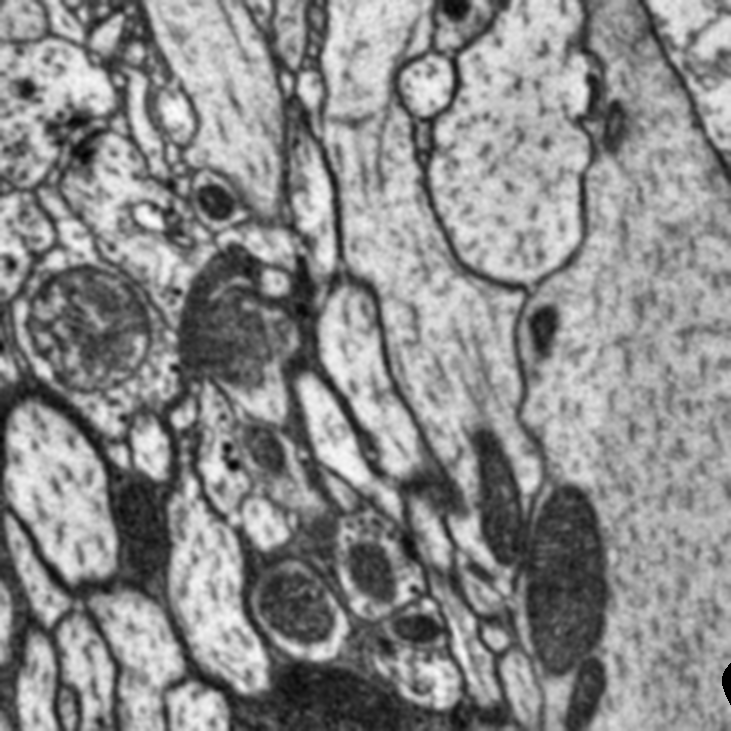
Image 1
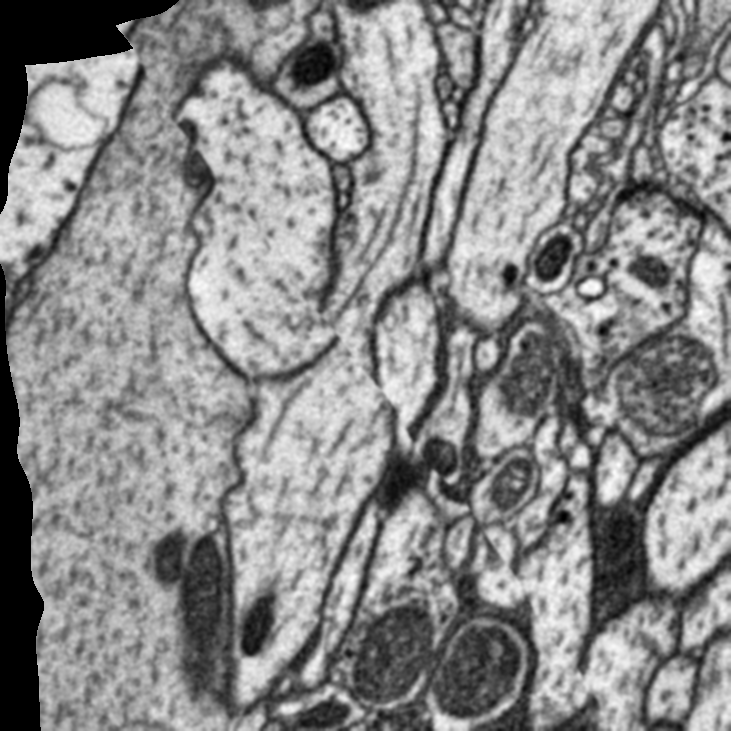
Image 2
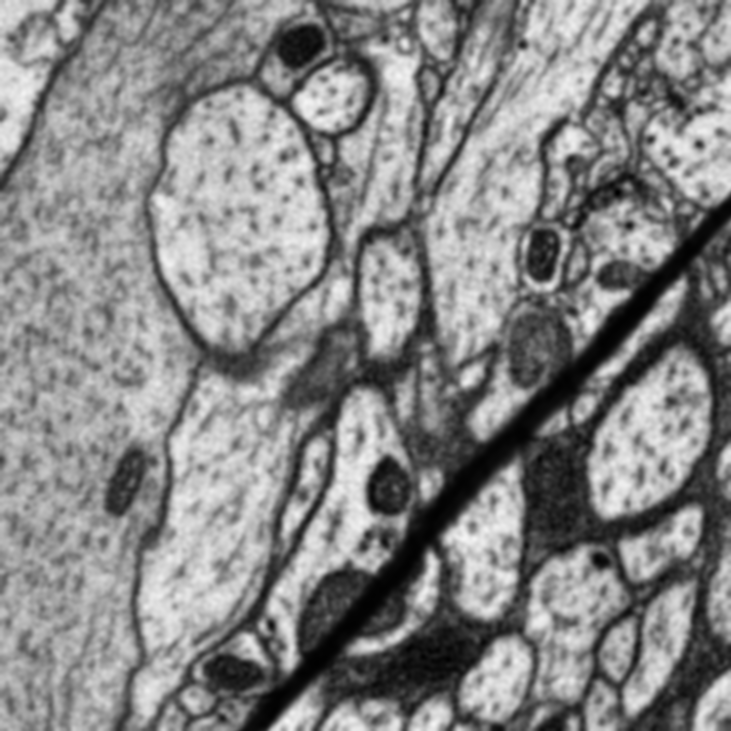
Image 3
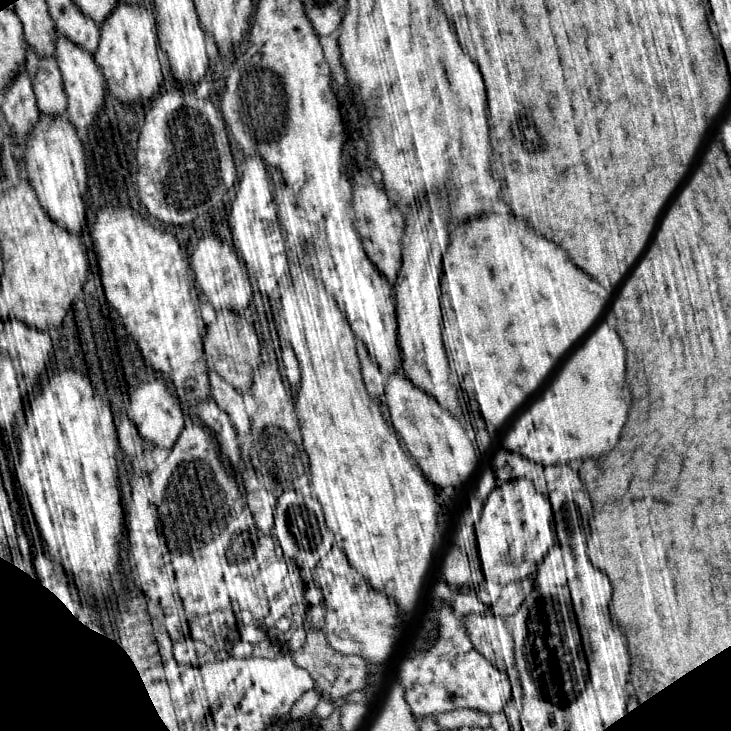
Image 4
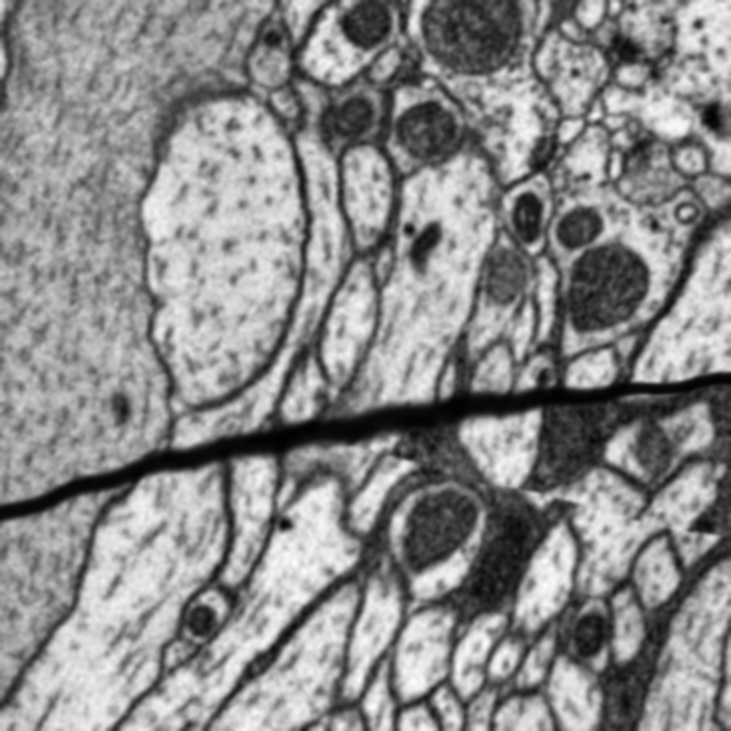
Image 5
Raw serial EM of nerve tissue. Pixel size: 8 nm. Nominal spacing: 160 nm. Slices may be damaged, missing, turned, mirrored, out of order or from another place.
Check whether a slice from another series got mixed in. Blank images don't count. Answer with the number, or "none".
none

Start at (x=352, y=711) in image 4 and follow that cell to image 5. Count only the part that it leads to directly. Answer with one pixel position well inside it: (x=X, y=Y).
(x=590, y=9)

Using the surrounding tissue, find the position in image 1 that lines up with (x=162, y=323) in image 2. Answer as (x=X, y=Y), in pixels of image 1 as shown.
(x=615, y=248)

